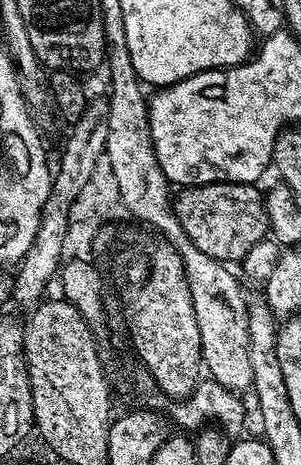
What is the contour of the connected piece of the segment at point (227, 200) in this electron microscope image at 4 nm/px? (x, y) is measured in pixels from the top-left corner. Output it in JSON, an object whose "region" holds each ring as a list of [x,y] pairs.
{"region":[[[205,184],[182,188],[173,197],[174,213],[196,250],[204,250],[214,260],[241,262],[256,242],[267,239],[270,231],[266,198],[253,184]]]}

